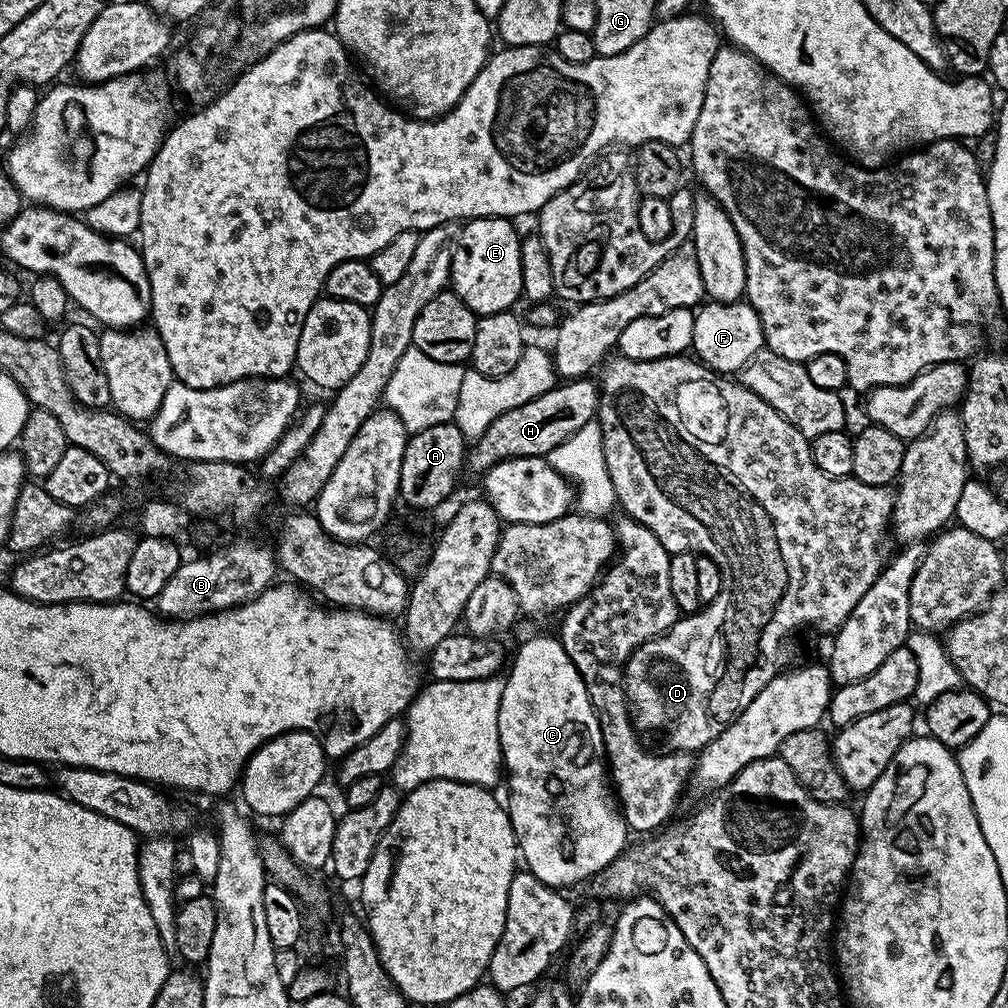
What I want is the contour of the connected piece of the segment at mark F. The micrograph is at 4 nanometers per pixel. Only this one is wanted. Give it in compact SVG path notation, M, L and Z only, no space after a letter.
M704 302L699 305L691 351L705 368L712 369L716 374L739 373L740 369L746 366L746 362L750 362L750 358L754 358L754 354L758 354L762 347L765 347L764 331L751 304Z

